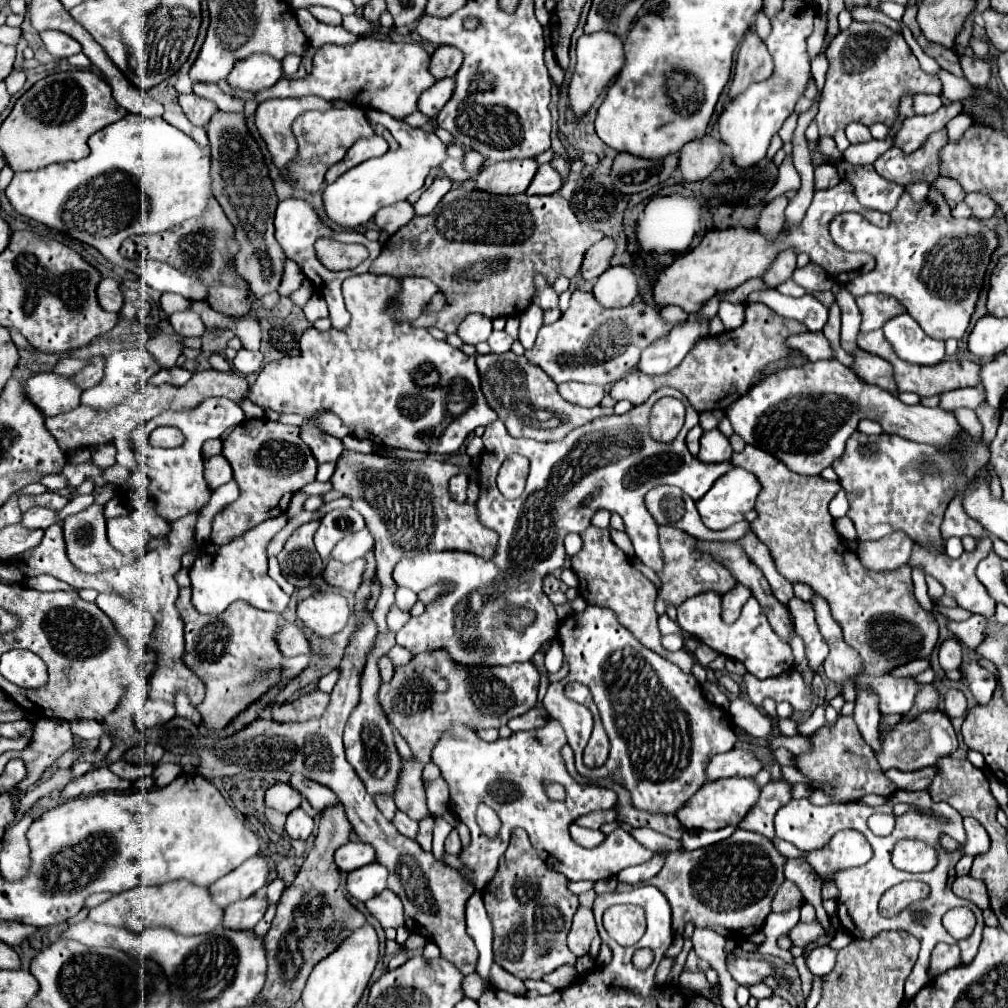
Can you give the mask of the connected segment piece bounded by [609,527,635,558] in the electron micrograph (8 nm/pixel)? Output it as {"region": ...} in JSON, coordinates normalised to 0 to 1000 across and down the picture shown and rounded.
{"region":[[[604,524],[604,528],[606,529],[606,534],[608,538],[620,548],[620,550],[628,554],[629,553],[629,544],[628,541],[620,528],[612,527],[608,524]]]}

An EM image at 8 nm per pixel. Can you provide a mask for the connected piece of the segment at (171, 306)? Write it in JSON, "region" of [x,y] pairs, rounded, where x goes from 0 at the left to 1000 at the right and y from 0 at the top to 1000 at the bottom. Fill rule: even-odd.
{"region":[[[164,291],[160,293],[160,305],[166,313],[174,311],[174,309],[180,309],[188,303],[188,297],[184,297],[182,293],[172,293],[172,291]]]}

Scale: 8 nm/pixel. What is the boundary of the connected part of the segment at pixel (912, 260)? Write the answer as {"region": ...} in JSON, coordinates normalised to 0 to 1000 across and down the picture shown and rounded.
{"region":[[[902,191],[894,193],[894,197],[890,199],[890,205],[886,209],[882,209],[882,215],[884,215],[884,221],[878,227],[868,225],[852,211],[834,211],[824,219],[824,225],[822,225],[824,235],[836,249],[860,251],[860,253],[868,255],[868,261],[870,261],[870,265],[864,271],[848,275],[846,279],[842,279],[838,283],[838,287],[846,295],[854,295],[858,291],[884,293],[900,307],[900,311],[914,322],[914,326],[922,334],[936,336],[936,338],[941,334],[953,336],[957,332],[957,328],[961,326],[961,318],[967,309],[971,289],[975,287],[975,277],[977,277],[979,265],[983,261],[983,253],[991,243],[989,227],[981,225],[975,219],[965,217],[965,215],[961,215],[961,217],[943,215],[943,219],[941,219],[932,211],[932,205],[928,201],[924,201],[922,197],[908,199]]]}

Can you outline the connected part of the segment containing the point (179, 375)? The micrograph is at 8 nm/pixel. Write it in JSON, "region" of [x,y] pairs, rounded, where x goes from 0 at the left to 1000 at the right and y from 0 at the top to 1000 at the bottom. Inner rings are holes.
{"region":[[[170,364],[170,366],[160,366],[154,376],[150,376],[148,380],[150,382],[162,382],[162,380],[168,380],[168,382],[174,382],[174,384],[180,384],[184,382],[188,376],[189,376],[189,368],[186,366],[180,366],[180,364]]]}

